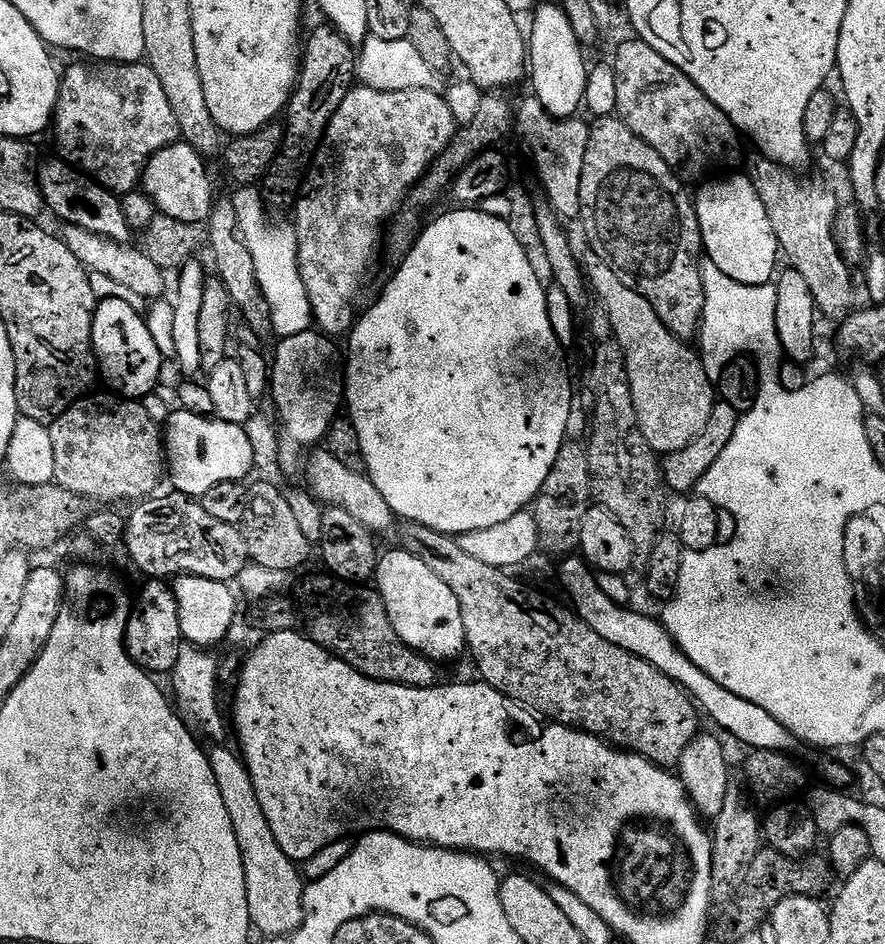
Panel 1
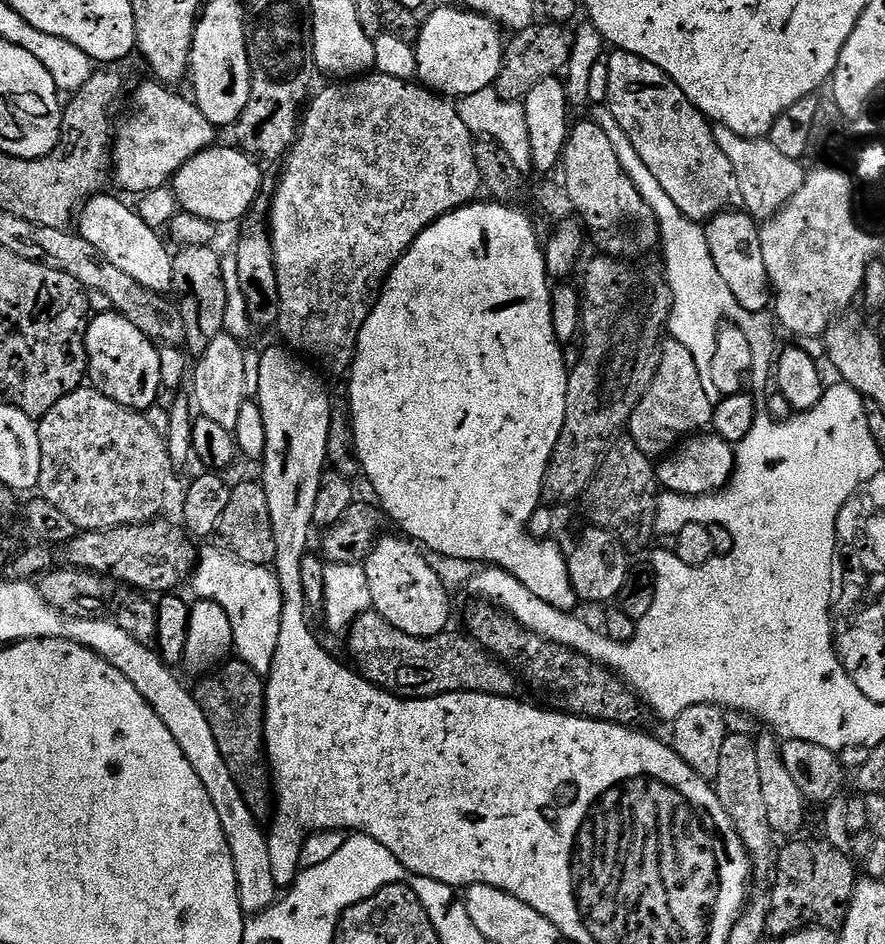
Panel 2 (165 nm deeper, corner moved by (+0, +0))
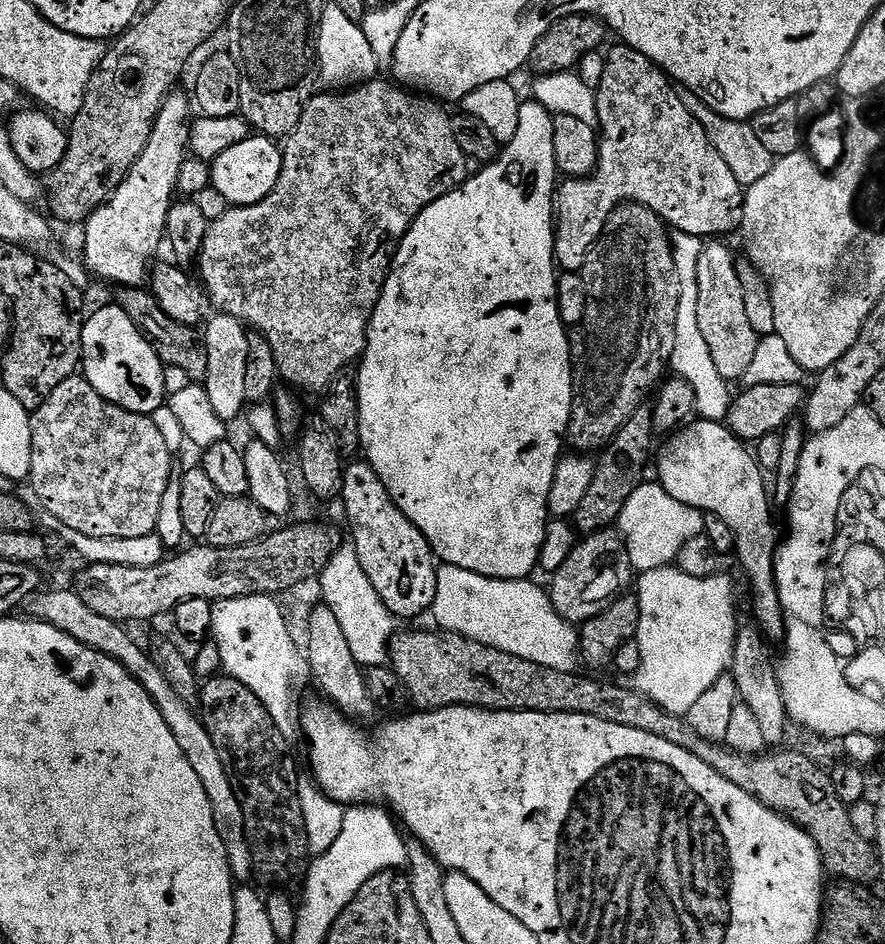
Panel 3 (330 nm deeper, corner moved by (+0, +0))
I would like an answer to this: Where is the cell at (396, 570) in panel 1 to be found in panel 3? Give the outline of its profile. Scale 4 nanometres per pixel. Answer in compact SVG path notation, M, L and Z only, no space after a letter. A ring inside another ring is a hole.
M367 462L359 463L349 463L345 467L344 485L339 494L339 499L344 500L348 524L352 527L350 544L357 548L357 558L366 576L393 616L420 616L427 613L435 602L438 586L436 555L414 522L398 510L386 486L382 486L382 478L378 478Z

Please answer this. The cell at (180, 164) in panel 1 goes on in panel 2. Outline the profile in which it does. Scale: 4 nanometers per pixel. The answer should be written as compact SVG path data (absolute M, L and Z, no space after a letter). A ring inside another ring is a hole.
M220 147L204 148L181 165L170 181L183 211L206 218L217 226L243 221L262 192L260 168L256 165L259 163L239 147Z

